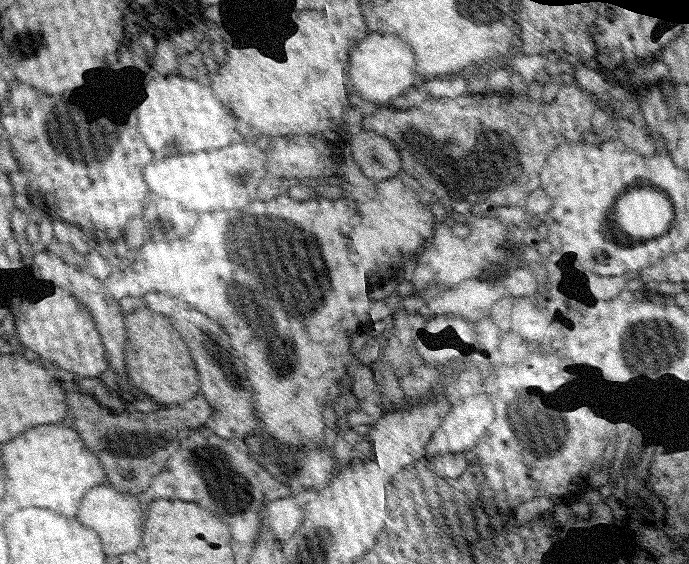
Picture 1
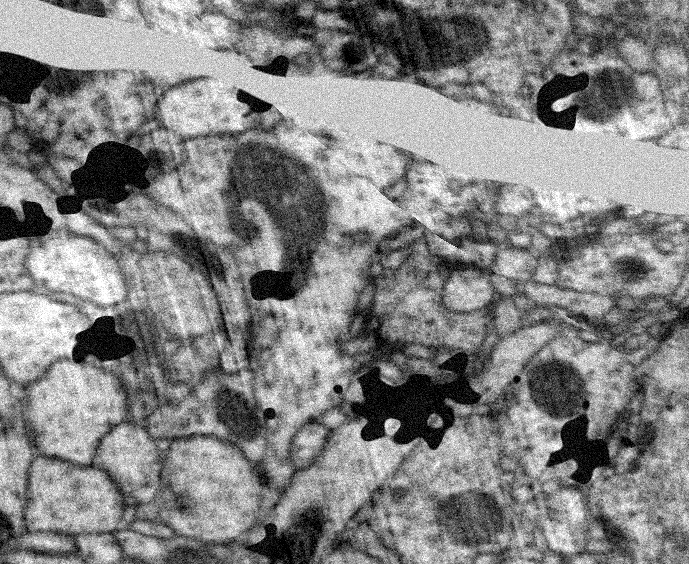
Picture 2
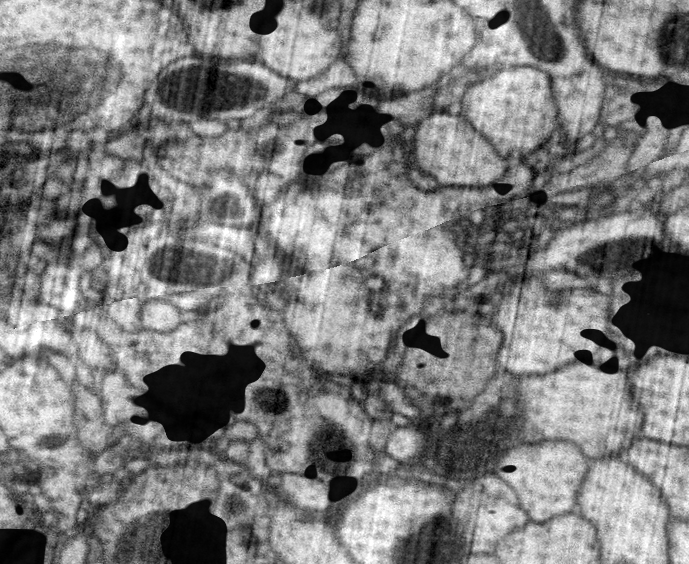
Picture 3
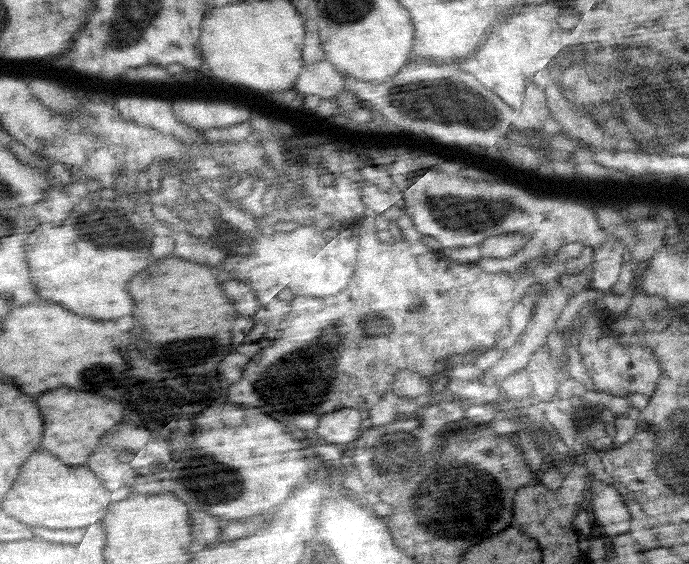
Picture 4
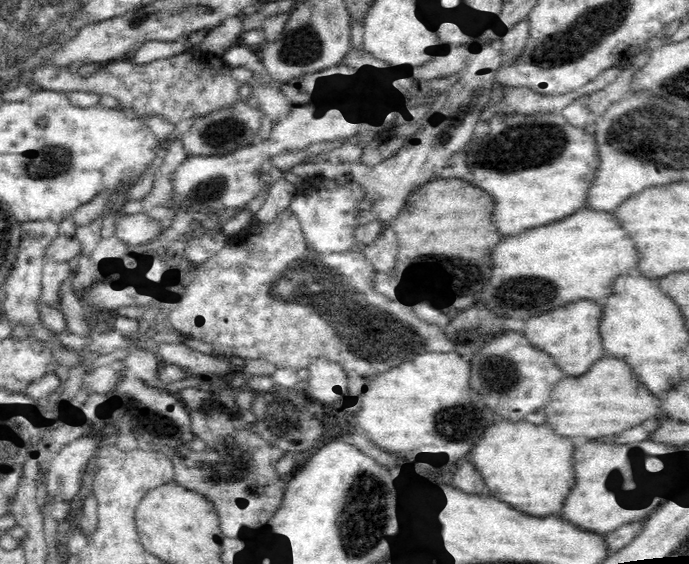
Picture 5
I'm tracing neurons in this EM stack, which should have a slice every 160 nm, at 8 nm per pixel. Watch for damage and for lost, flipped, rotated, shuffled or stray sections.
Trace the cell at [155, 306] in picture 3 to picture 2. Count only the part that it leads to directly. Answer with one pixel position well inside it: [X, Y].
[467, 290]

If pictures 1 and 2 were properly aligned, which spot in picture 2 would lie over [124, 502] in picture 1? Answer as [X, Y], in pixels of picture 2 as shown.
[137, 445]

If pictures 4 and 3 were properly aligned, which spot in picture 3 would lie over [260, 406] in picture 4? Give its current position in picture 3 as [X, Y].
[375, 475]

